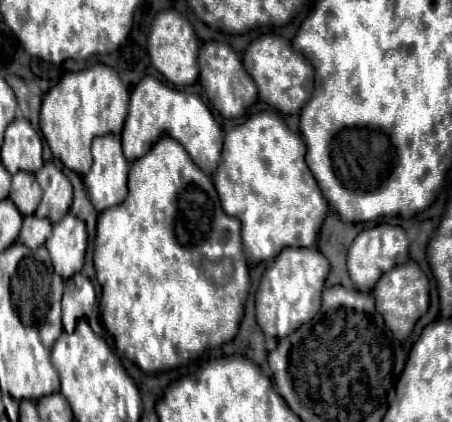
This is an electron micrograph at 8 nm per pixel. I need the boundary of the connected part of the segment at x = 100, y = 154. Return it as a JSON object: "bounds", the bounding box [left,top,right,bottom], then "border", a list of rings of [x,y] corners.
{"bounds":[84,135,128,211],"border":[[[102,135],[92,143],[94,163],[88,175],[84,175],[84,185],[88,197],[96,211],[120,205],[126,199],[126,175],[128,161],[120,147],[120,137]]]}

